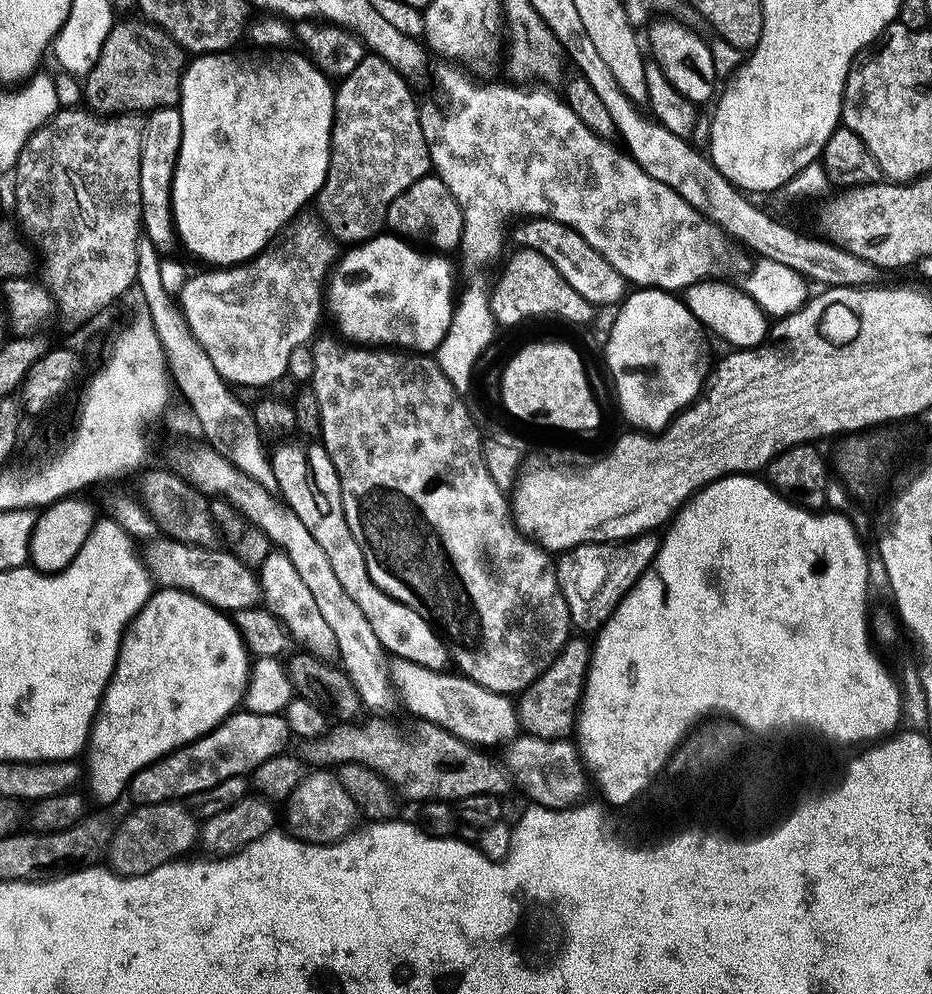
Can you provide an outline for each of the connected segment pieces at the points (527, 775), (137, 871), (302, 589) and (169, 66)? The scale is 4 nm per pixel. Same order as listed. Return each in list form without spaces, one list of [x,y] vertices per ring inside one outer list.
[[[521,734],[503,752],[502,763],[508,769],[515,787],[521,788],[532,799],[533,805],[544,810],[571,810],[587,801],[584,799],[588,796],[590,773],[575,743]]]
[[[181,803],[139,805],[115,831],[108,853],[108,864],[120,876],[142,877],[162,865],[181,859],[199,843],[201,827],[197,817]]]
[[[272,550],[264,564],[258,568],[258,575],[263,603],[267,610],[284,625],[291,639],[297,645],[298,643],[305,644],[308,647],[305,649],[317,659],[325,662],[335,661],[339,657],[339,648],[334,633],[322,618],[309,587],[302,582],[301,575],[298,574],[298,570],[294,563],[290,562],[287,554],[279,550]]]
[[[140,18],[137,24],[121,19],[110,30],[110,38],[106,38],[98,62],[83,81],[83,103],[96,115],[105,118],[179,108],[182,78],[189,63],[189,53],[167,28],[161,28],[147,18]]]

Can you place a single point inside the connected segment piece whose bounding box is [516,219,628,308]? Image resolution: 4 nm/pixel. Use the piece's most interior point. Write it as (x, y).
(587, 272)

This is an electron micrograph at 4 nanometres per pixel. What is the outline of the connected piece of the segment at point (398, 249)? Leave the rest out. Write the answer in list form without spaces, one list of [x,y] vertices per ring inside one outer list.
[[[381,234],[345,252],[326,285],[330,316],[332,312],[340,327],[339,335],[356,346],[395,346],[412,354],[435,353],[450,330],[458,303],[456,272],[448,261],[451,259],[444,254],[425,254],[395,234]]]

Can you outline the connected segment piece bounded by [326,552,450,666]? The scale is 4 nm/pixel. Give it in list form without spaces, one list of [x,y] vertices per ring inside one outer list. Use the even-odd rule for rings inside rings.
[[[338,552],[336,558],[332,556],[332,553],[327,553],[326,557],[329,559],[344,591],[350,595],[354,604],[359,606],[366,620],[372,626],[372,630],[374,630],[374,634],[376,634],[376,638],[380,641],[385,653],[422,666],[426,666],[428,662],[422,656],[440,656],[444,659],[449,657],[447,645],[433,628],[433,625],[429,624],[428,620],[422,618],[413,608],[402,606],[396,599],[390,598],[370,578],[362,553],[358,552],[355,559],[349,555],[344,556],[341,552]]]

